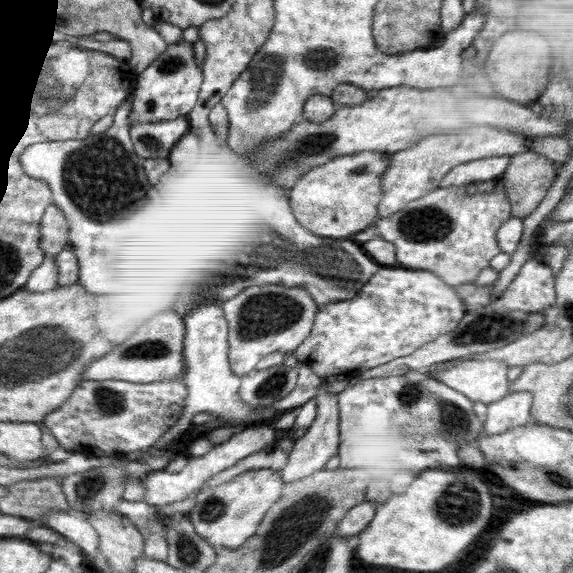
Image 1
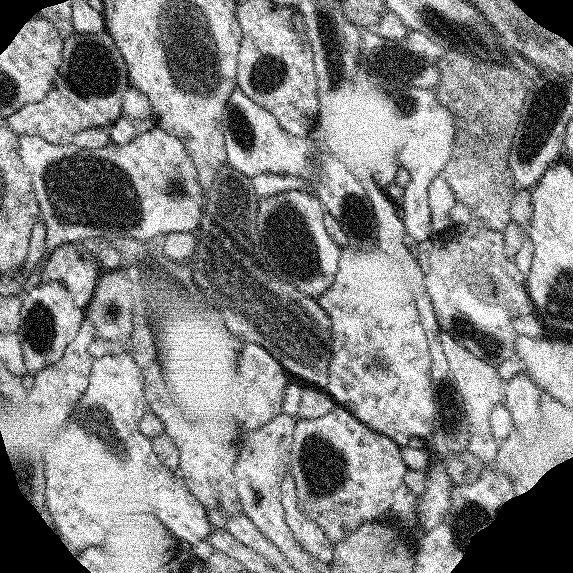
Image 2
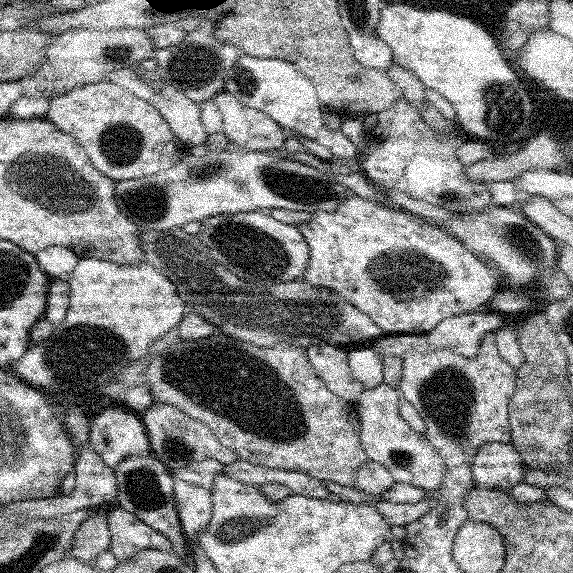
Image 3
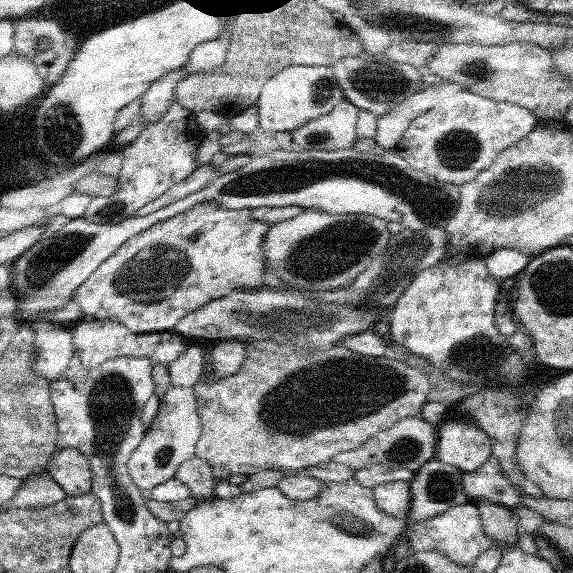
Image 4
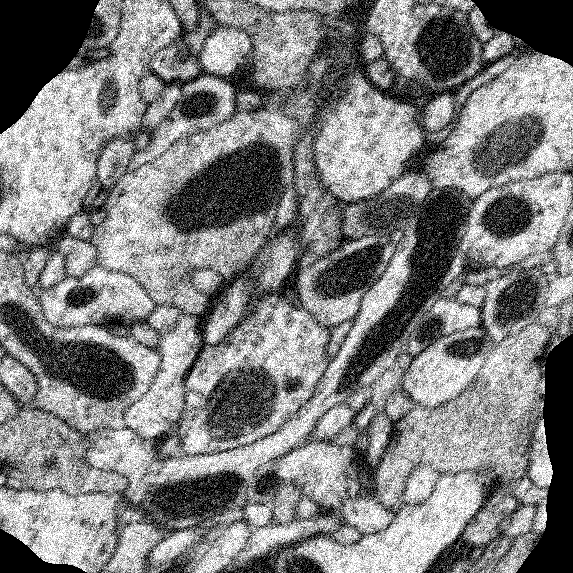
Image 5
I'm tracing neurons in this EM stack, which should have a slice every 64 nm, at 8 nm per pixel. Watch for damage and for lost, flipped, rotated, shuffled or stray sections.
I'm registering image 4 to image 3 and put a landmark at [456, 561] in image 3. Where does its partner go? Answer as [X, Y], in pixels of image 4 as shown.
[115, 559]

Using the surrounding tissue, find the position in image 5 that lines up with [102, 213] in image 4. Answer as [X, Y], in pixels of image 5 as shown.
[261, 489]

